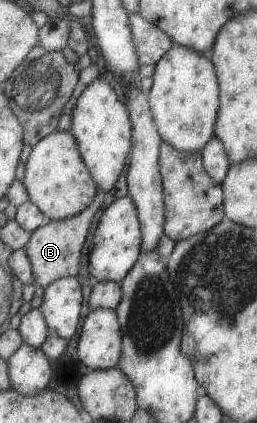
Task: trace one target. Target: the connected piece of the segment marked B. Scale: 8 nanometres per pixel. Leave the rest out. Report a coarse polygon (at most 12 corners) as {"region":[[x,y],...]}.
{"region":[[104,193],[65,220],[30,232],[23,249],[35,287],[77,274]]}

